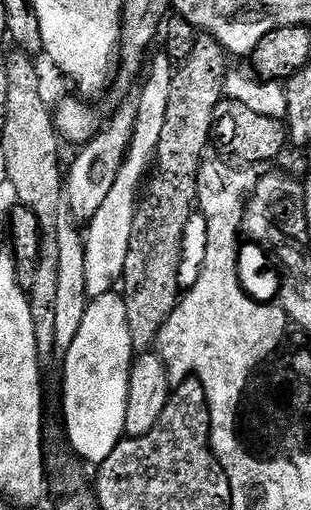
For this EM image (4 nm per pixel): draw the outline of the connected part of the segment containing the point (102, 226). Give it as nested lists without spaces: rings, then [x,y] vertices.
[[[159,53],[158,56],[151,58],[148,63],[150,73],[146,77],[146,83],[141,84],[141,104],[140,113],[137,114],[137,120],[134,123],[134,132],[130,138],[130,145],[126,148],[126,156],[122,162],[120,173],[116,173],[116,181],[108,193],[108,201],[96,209],[96,217],[88,220],[87,229],[84,231],[86,252],[84,253],[85,266],[85,284],[87,286],[87,297],[91,301],[105,294],[113,292],[122,282],[124,273],[124,261],[128,261],[128,249],[132,241],[132,225],[134,224],[134,212],[138,210],[140,190],[144,185],[144,178],[147,176],[153,161],[154,155],[160,145],[160,133],[164,130],[164,116],[168,114],[168,97],[172,97],[172,81],[176,70],[175,64],[171,62],[169,56],[165,53]]]

